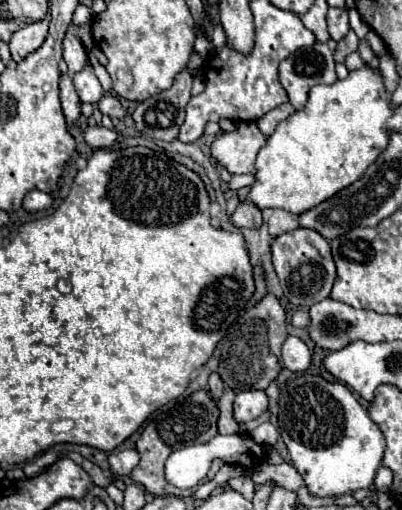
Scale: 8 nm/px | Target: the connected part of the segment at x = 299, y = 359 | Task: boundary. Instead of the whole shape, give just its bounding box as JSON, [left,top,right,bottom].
[281,337,311,373]

